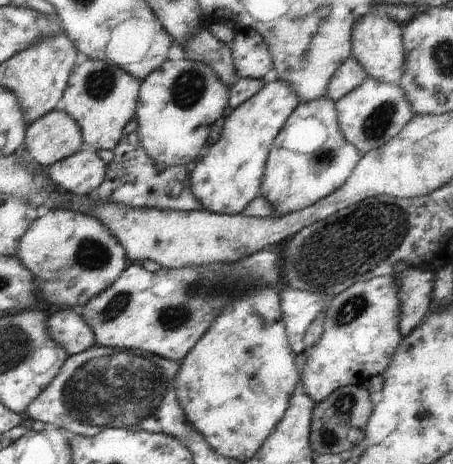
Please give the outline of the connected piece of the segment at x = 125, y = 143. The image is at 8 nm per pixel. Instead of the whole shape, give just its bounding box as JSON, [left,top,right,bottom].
[93,118,204,211]

